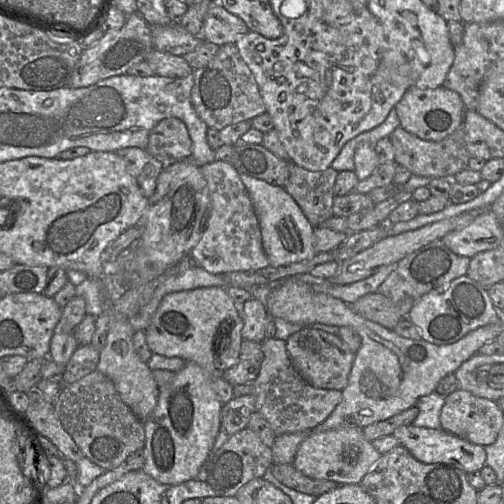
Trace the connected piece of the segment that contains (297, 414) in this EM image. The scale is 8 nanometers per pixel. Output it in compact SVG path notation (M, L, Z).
M266 338L262 342L264 359L253 382L256 411L270 424L276 436L312 430L333 412L342 400L340 390L320 389L309 384L293 366L286 349L286 341Z

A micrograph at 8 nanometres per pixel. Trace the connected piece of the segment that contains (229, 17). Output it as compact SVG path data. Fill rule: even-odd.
M213 2L206 13L201 37L220 46L227 43L235 43L239 36L248 31L248 26L240 17L228 12L219 2Z

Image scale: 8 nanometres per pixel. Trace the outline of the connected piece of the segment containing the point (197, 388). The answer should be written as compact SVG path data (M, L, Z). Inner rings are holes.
M186 362L167 384L159 388L157 405L144 422L146 459L141 470L157 482L169 486L196 479L220 432L223 405L212 386L211 375L198 364Z

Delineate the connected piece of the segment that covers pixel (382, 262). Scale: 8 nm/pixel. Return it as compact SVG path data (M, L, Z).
M473 209L450 218L427 224L416 230L403 232L397 235L387 236L386 238L378 241L371 247L357 253L351 258L348 258L343 262L338 262L338 272L335 276L331 278L331 280L335 284L346 285L366 279L371 275L377 273L383 267L392 263L397 263L402 258L427 245L428 243L434 240L442 239L443 236L445 236L447 233L469 225L476 217L484 213L486 210L487 209Z

